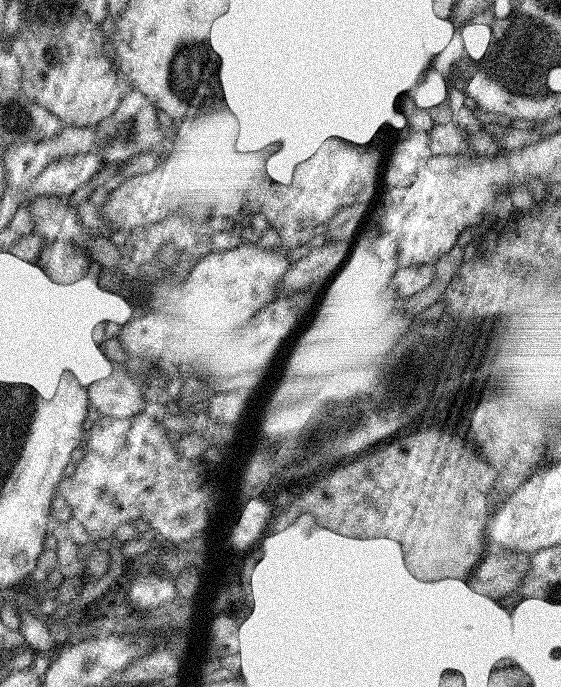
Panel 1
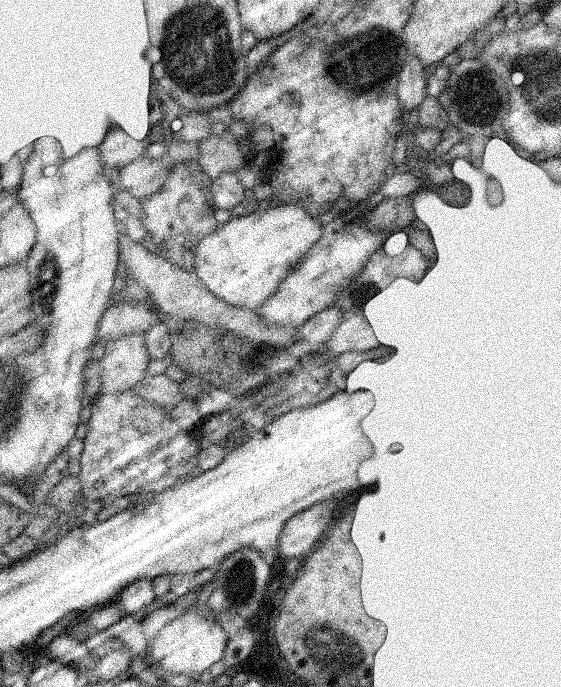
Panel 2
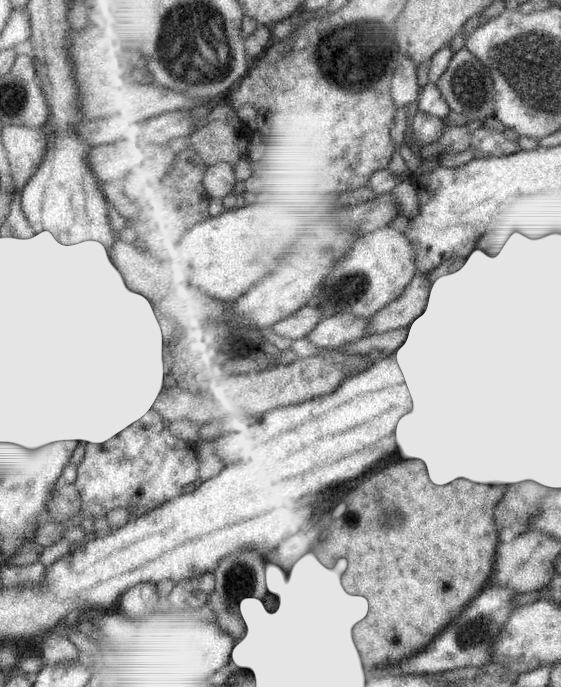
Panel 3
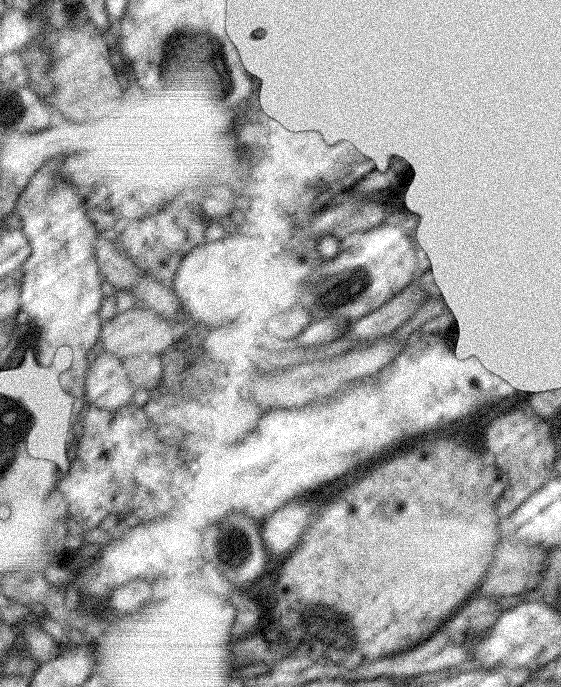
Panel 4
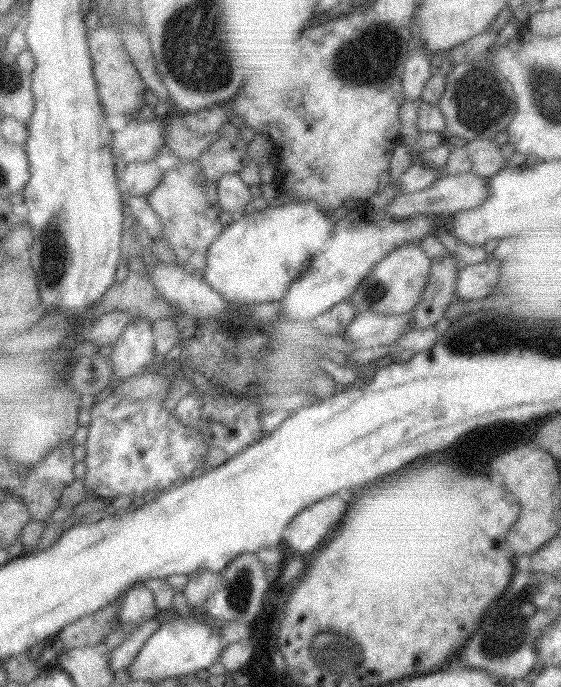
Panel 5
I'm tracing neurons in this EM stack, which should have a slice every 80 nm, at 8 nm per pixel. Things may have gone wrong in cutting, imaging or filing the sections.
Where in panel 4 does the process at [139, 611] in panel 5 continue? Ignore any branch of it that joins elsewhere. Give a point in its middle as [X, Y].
[126, 601]

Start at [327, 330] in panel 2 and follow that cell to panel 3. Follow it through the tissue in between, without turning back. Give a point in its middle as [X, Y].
[296, 326]

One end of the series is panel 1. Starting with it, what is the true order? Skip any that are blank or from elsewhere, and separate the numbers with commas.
1, 4, 3, 2, 5

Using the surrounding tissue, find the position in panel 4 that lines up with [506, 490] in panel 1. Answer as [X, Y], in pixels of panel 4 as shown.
[512, 493]

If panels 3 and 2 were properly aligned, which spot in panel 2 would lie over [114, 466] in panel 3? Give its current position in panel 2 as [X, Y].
[111, 456]

